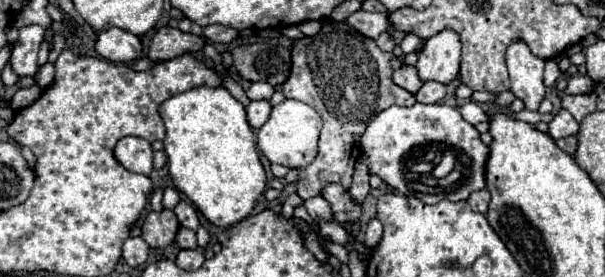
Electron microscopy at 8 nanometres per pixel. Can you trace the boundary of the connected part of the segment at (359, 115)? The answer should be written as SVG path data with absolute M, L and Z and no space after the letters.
M324 21L318 35L302 37L292 43L292 71L282 85L282 93L288 99L298 99L314 107L324 123L316 159L300 169L298 195L302 199L320 195L328 183L350 187L354 163L360 157L360 137L366 125L392 105L410 107L416 103L412 93L392 83L392 73L400 65L398 57L380 51L372 39L356 33L346 21Z

